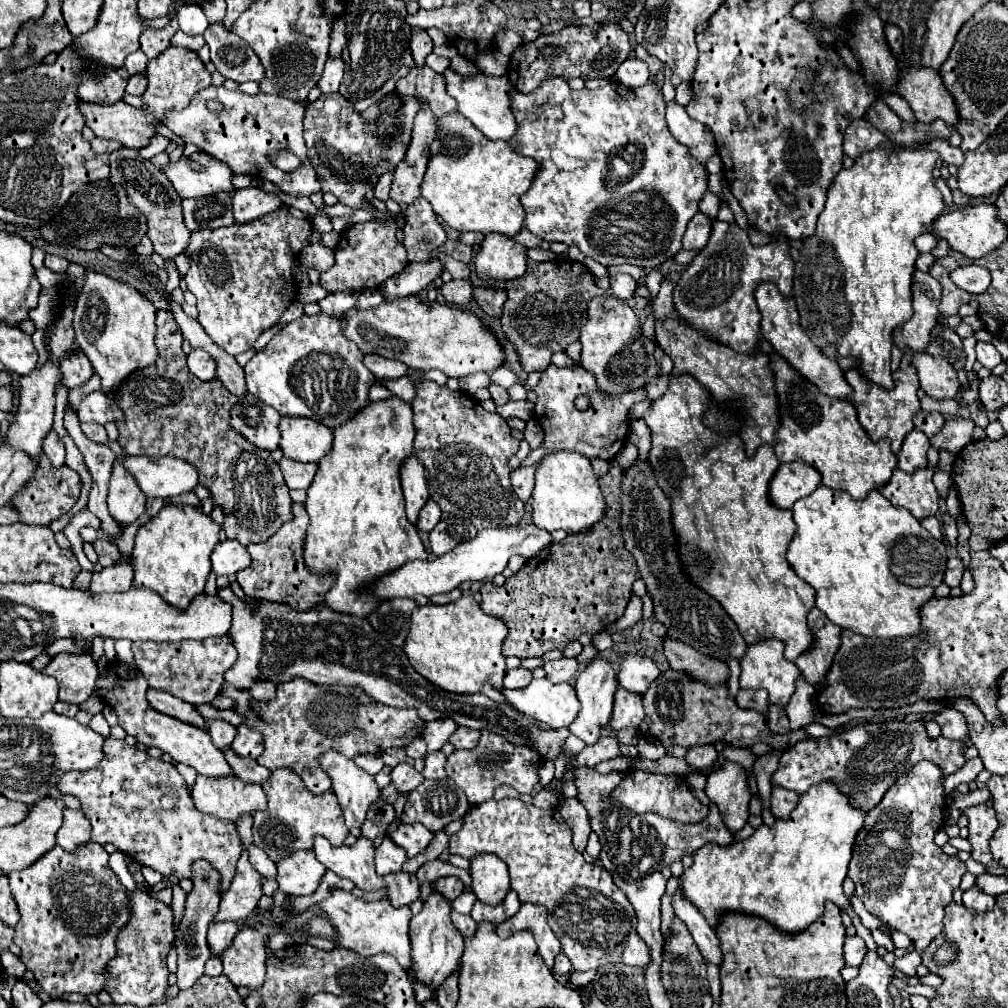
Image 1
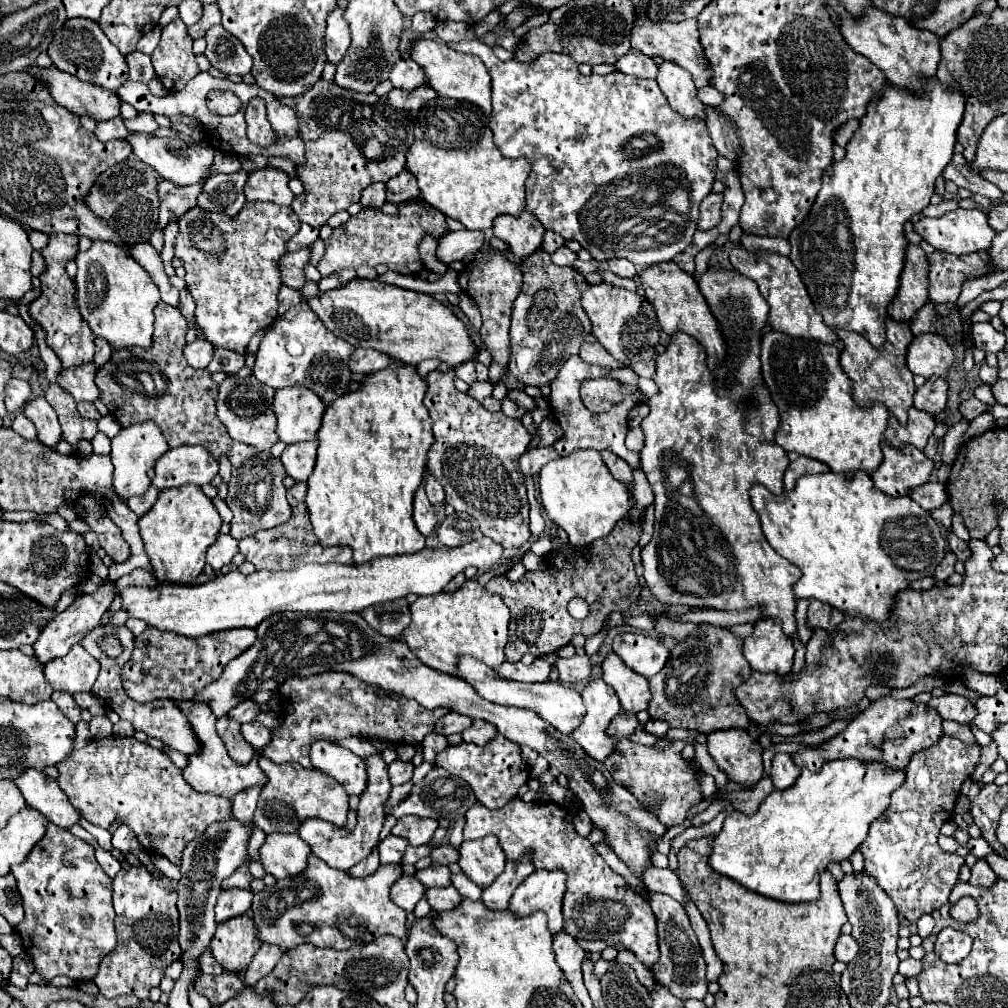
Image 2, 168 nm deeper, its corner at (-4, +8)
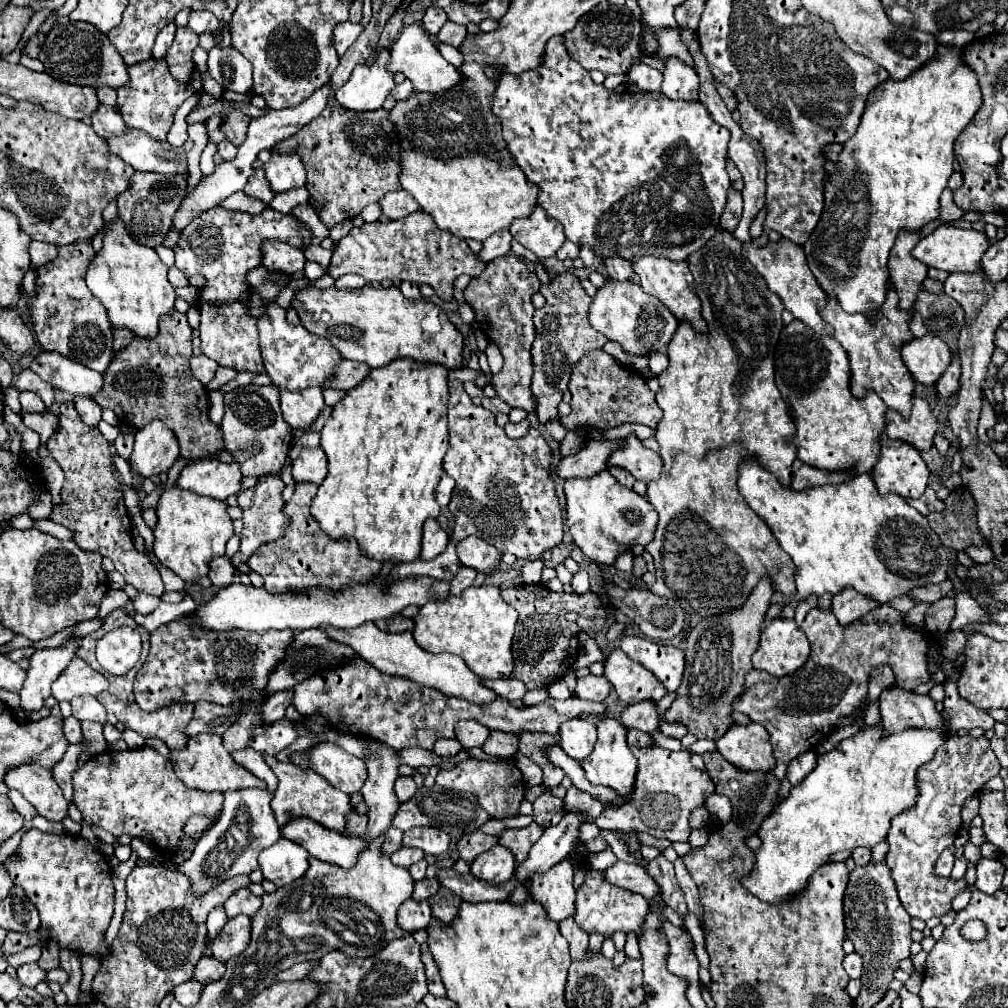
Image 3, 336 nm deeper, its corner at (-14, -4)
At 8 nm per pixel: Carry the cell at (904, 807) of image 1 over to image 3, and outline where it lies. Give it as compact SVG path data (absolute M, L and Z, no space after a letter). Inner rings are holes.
M954 734L936 752L936 756L918 770L920 796L914 808L898 814L888 830L890 852L886 862L892 870L892 878L898 888L900 902L912 918L928 920L932 916L944 916L952 910L952 898L966 886L964 880L952 882L950 878L938 878L934 874L934 862L956 840L956 832L962 828L962 804L974 796L992 776L1000 772L1000 762L992 752L988 738L972 738L968 734Z

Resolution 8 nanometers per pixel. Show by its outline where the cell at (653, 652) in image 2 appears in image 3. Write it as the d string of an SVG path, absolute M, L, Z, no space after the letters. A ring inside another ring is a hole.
M624 636L620 640L620 648L664 682L668 692L678 690L684 674L684 652L680 648L660 646L638 636Z

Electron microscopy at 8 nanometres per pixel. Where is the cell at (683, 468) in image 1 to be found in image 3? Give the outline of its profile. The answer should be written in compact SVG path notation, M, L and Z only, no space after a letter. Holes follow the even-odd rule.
M718 230L702 250L690 254L688 268L694 276L694 290L702 302L702 318L708 324L708 332L698 334L690 322L680 320L680 326L668 344L670 366L658 376L660 390L656 402L664 416L654 436L660 442L664 468L660 480L648 482L646 492L646 498L658 512L654 538L646 544L646 552L652 554L656 566L656 580L648 590L664 598L686 598L688 594L694 600L692 606L702 604L704 610L704 606L714 604L714 614L722 614L738 608L762 574L768 574L774 580L774 590L780 590L782 594L792 594L796 590L790 556L780 550L768 524L744 502L736 486L738 466L750 456L758 458L758 462L780 478L784 486L790 486L792 462L796 460L794 446L790 446L794 424L788 406L774 384L774 346L782 330L784 304L768 290L764 278L742 256L742 242L736 240L732 232ZM664 568L692 568L692 578L678 574L666 576Z

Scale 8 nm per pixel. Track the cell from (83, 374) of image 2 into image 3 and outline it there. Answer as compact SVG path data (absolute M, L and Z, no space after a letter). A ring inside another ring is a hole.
M40 352L30 370L34 370L46 382L54 384L54 388L60 388L74 396L94 396L102 386L102 374L70 358L64 358L58 352Z

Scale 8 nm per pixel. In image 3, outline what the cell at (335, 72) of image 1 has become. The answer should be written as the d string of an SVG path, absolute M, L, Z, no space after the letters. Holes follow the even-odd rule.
M342 22L334 28L334 48L338 52L338 56L342 56L352 44L354 40L362 34L362 24L354 24L354 22Z

